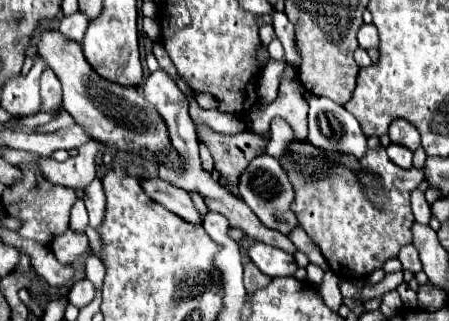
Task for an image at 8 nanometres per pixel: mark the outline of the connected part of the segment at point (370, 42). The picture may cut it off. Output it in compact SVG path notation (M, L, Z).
M363 24L363 26L359 28L357 40L359 40L359 46L361 46L363 50L379 48L379 36L377 36L377 28L375 28L373 24Z

